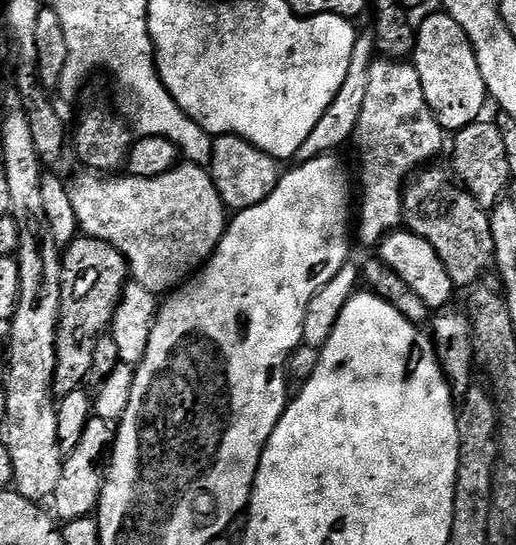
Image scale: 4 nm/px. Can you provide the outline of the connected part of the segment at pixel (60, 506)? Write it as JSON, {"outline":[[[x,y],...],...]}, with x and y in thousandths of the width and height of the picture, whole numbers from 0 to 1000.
{"outline":[[[186,763],[174,765],[169,785],[161,785],[153,815],[145,815],[145,829],[124,835],[114,866],[114,888],[107,888],[107,903],[99,916],[101,941],[120,960],[174,949],[186,938],[188,917],[203,886],[207,842],[219,822],[221,802],[221,783],[209,772]]]}

